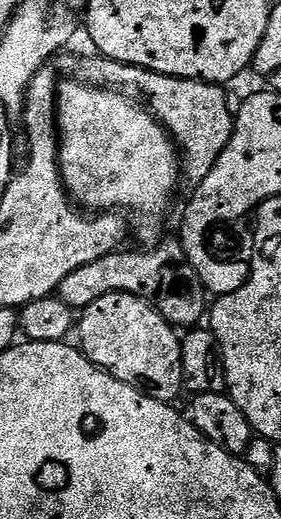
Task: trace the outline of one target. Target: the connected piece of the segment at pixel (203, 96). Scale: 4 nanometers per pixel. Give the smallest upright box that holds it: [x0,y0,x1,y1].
[80,58,235,185]

